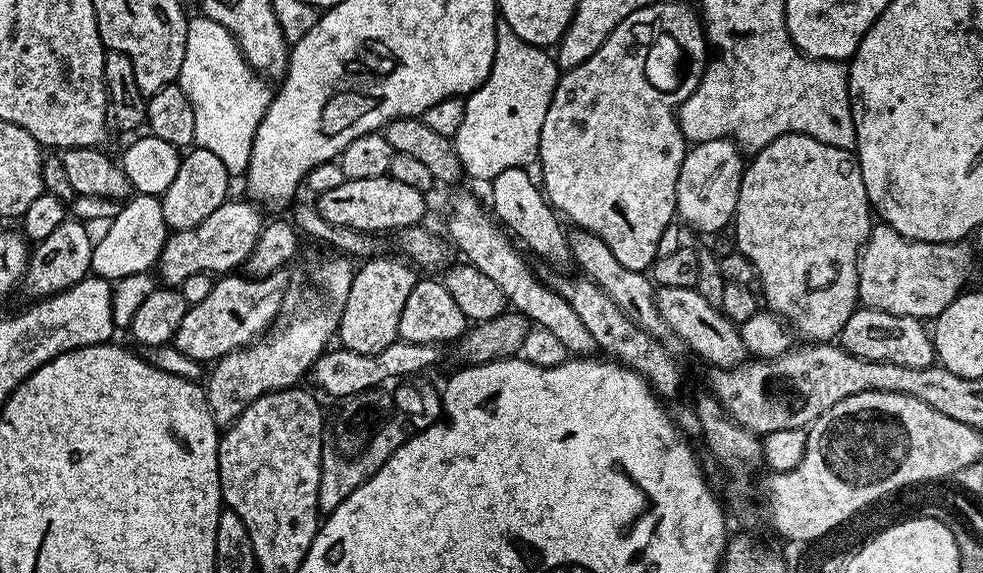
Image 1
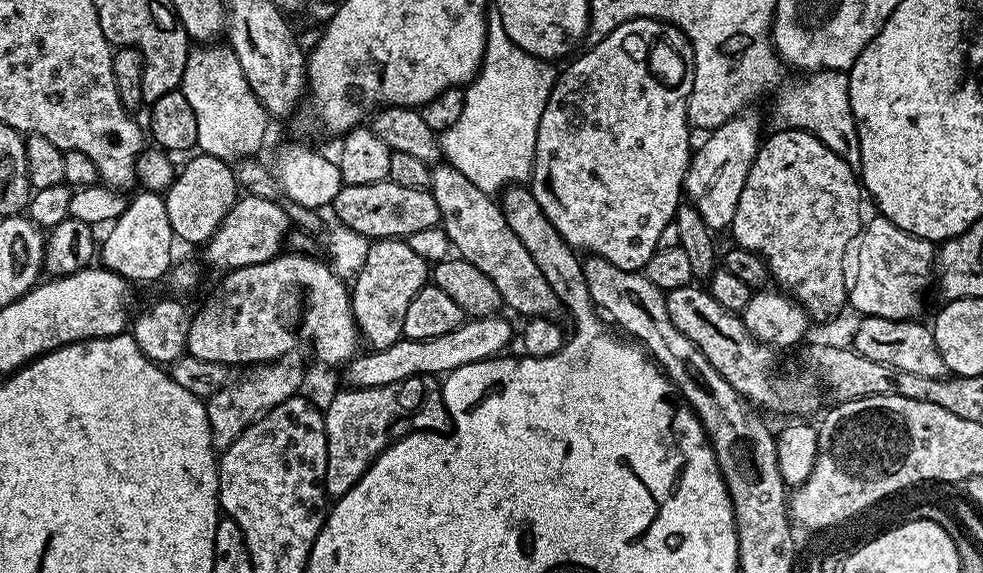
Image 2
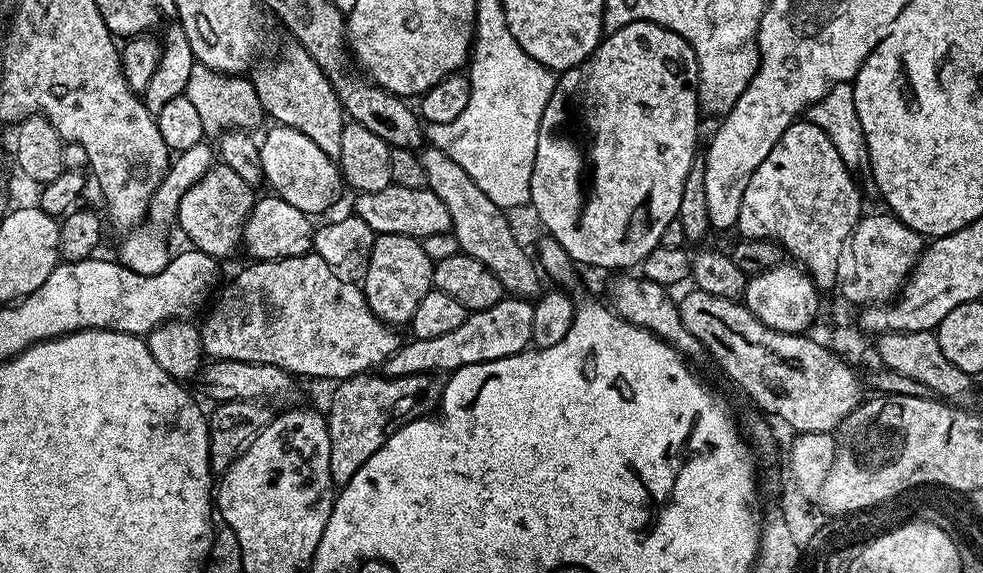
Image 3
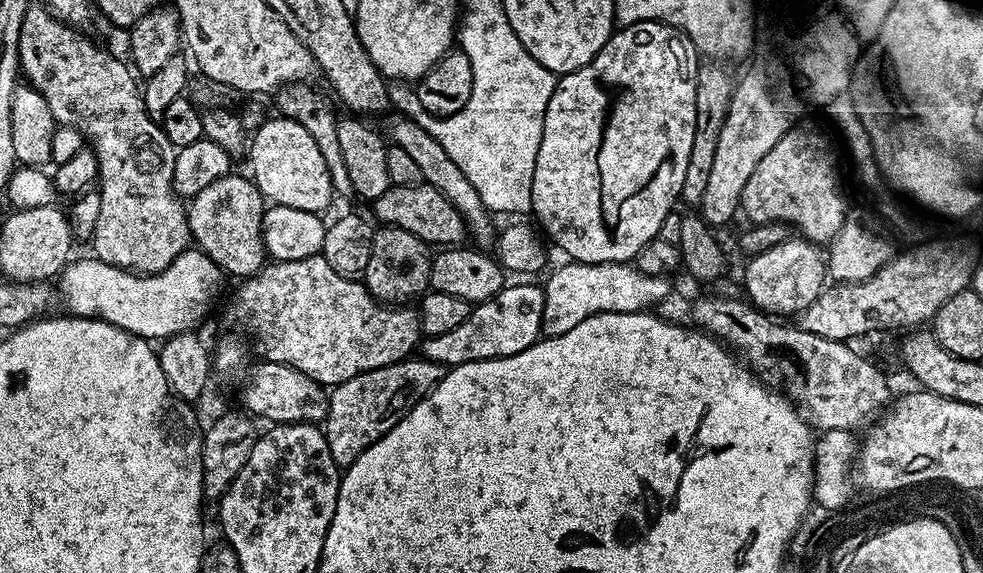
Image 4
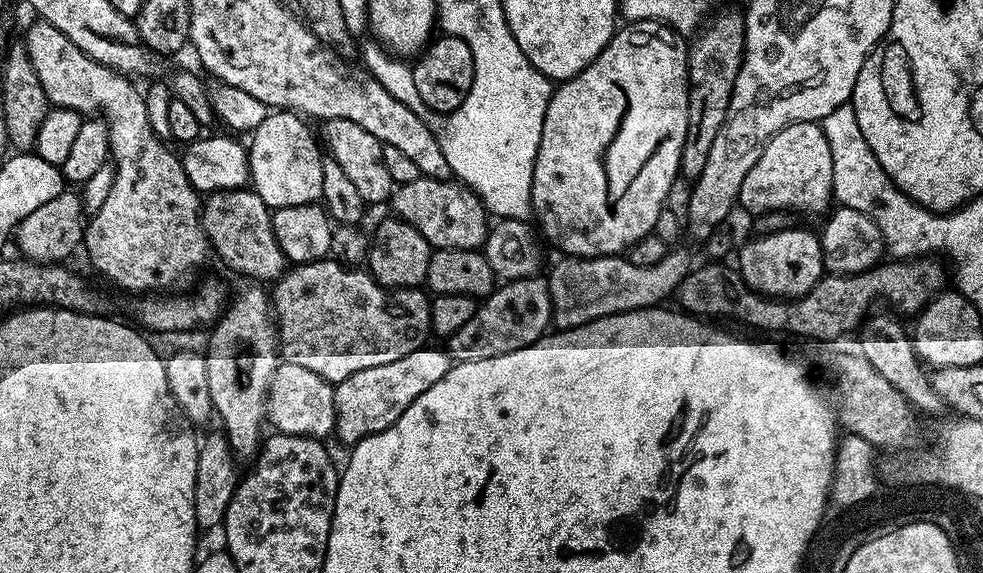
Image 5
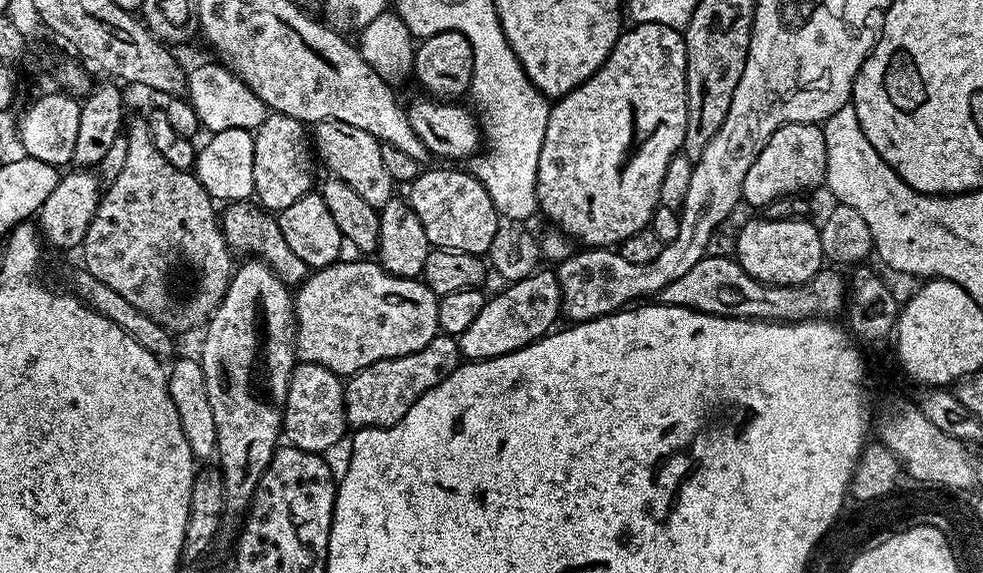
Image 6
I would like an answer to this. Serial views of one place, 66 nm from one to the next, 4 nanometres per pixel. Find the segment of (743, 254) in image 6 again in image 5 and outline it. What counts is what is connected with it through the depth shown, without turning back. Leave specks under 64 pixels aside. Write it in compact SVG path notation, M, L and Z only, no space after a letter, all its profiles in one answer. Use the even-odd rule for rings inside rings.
M801 226L794 230L778 230L774 234L760 234L749 244L738 248L738 271L748 286L763 296L795 298L806 294L825 275L820 238L815 231L807 232Z

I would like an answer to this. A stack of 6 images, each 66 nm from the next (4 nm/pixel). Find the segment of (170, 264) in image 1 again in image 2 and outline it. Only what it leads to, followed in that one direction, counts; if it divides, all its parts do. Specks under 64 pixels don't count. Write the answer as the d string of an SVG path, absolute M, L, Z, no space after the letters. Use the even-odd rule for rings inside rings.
M247 194L241 195L222 218L216 232L203 245L204 260L220 268L219 270L231 270L272 260L281 255L289 229L290 223L284 213L283 203Z

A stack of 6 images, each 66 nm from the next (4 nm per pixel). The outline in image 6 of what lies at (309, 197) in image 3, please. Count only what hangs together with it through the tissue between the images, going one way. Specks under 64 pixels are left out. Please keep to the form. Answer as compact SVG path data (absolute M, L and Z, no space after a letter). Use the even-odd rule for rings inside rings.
M270 112L267 113L266 118L262 122L262 124L255 130L253 133L254 144L254 186L255 190L253 195L255 199L259 202L259 205L264 208L264 210L268 212L273 212L278 214L282 209L286 209L288 206L292 206L294 202L298 201L298 199L304 197L306 193L310 192L313 189L314 184L312 184L312 160L314 164L314 156L312 153L311 145L308 141L308 136L306 133L305 125L303 121L298 119L290 118L289 115L282 115L280 112Z

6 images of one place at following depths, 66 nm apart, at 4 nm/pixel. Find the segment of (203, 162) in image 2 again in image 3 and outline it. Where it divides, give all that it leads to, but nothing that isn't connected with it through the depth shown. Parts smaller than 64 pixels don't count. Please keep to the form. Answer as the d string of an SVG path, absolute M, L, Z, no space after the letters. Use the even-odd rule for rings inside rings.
M220 162L212 165L194 186L187 188L186 194L176 204L175 221L193 247L196 247L202 253L210 254L217 260L223 260L236 248L239 249L243 237L243 229L241 227L247 223L248 213L251 211L255 201L255 191L244 180L240 179L232 169Z

